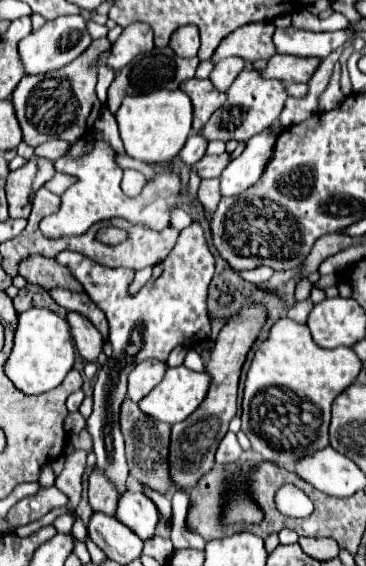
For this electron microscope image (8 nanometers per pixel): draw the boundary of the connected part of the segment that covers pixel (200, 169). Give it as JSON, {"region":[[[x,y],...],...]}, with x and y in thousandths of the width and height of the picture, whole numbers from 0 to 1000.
{"region":[[[604,270],[604,274],[560,274],[544,288],[527,292],[527,299],[549,309],[549,316],[587,316],[604,313],[604,302],[631,288],[631,270]]]}

